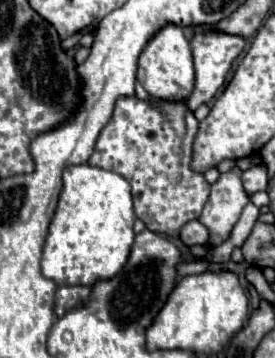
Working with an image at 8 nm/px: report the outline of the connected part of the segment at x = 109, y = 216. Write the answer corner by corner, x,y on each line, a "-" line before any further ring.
76,164
64,168
62,174
62,192
58,196
58,204
52,216
52,222
48,226
48,236
44,242
42,252
42,274
50,280
54,280
58,286
66,284
82,284
92,286
98,280
114,278
124,262
128,260
132,242
134,242
134,230
132,224
136,220
134,206
132,206
132,188
130,184
118,176
116,172
102,170
90,164

